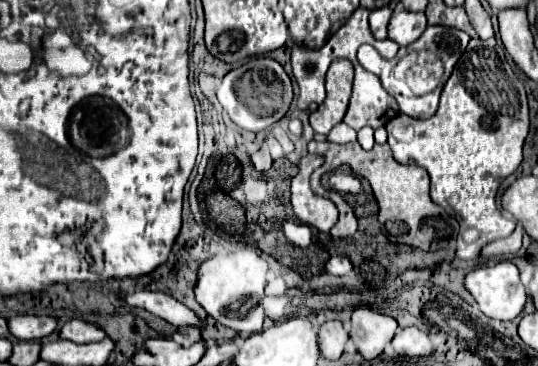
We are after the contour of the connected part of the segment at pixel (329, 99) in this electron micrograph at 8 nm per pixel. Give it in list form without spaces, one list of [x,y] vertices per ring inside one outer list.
[[[333,60],[326,73],[326,99],[314,113],[310,113],[310,125],[316,133],[328,135],[330,129],[342,121],[353,79],[354,68],[349,60]]]

